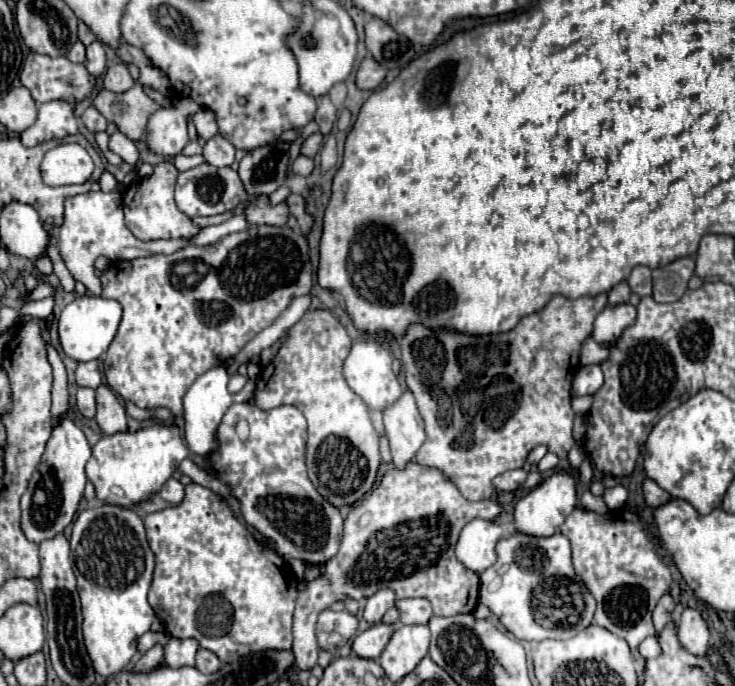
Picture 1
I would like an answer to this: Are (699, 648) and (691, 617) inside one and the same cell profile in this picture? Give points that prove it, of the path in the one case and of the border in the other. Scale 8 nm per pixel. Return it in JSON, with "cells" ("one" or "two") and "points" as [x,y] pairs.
{"cells":"one","points":[[692,632]]}

